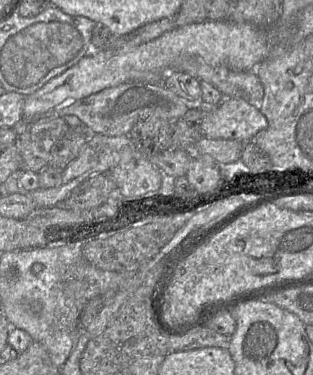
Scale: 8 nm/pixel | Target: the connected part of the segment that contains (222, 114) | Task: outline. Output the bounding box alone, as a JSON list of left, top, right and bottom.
[201,98,267,143]

